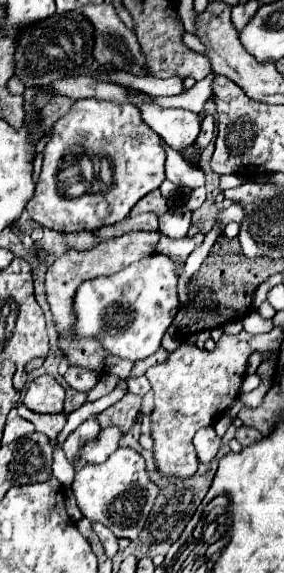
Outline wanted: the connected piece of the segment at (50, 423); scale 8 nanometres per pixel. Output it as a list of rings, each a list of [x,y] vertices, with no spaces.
[[[24,403],[18,405],[18,415],[32,421],[36,425],[36,431],[44,433],[50,437],[50,441],[56,441],[56,437],[60,435],[60,431],[66,425],[66,417],[62,413],[58,415],[42,415],[42,413],[32,413]]]

